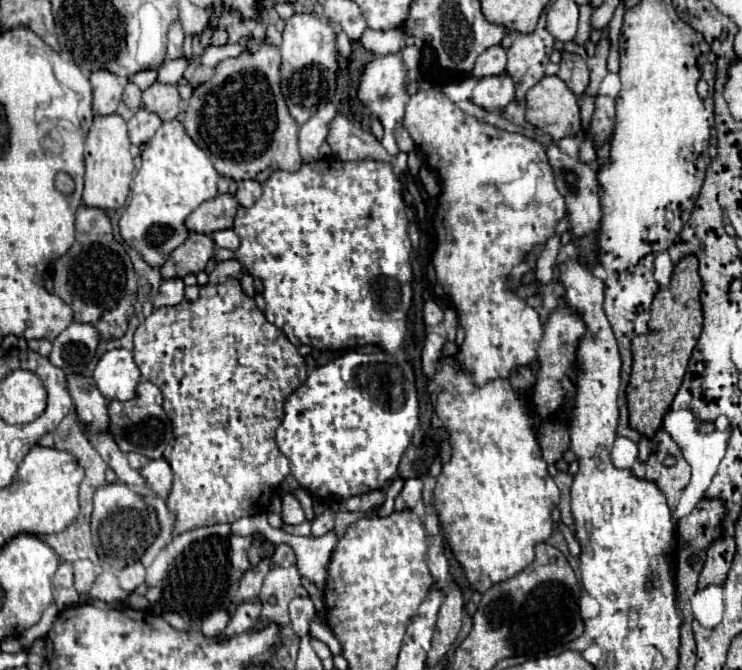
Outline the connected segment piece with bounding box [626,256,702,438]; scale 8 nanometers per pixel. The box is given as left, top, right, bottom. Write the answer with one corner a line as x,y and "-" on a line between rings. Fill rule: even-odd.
686,256
674,266
670,286
660,290
652,302
648,322
652,334
642,334
632,340
634,362
630,382
626,386
630,428
638,430
646,438
652,438
662,426
662,418
682,384
690,354
702,332
702,304
698,300
700,290
702,280
698,276
698,260
694,256

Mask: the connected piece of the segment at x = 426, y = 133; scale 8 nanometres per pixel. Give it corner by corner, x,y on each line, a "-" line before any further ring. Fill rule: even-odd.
418,90
410,96
404,128
410,132
416,148
420,146
422,160
442,180
442,194
434,218
436,250
432,262
436,268
436,280
454,302
458,322
466,332
462,346
452,358
458,368
472,374
474,386
484,386
496,378
510,378
512,370
536,360
544,330
538,312
530,308
526,300
508,292
506,276
536,244
544,244
554,234
556,224
566,212
564,198
554,186
546,150
538,140
510,134
466,116
438,90

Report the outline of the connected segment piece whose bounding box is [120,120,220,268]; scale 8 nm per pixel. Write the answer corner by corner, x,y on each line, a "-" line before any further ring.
178,120
164,122
142,150
142,166
134,178
130,202
120,218
120,234
124,242
136,248
150,266
160,268
170,252
186,240
186,216
218,194
218,180
220,174
214,170
212,160
192,142
184,132
184,126

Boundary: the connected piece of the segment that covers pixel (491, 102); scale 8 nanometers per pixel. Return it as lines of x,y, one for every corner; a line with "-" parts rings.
498,74
498,76
488,76
484,80
478,80
470,100
488,112
504,108
514,100
512,78
508,74

